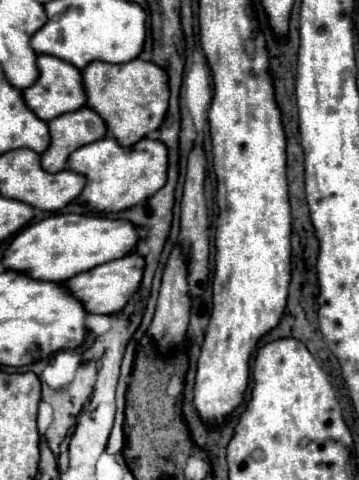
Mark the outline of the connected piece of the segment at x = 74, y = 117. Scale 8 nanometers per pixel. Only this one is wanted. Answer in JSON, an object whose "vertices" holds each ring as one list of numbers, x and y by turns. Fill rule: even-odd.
{"vertices":[[83,106,75,112,67,112,49,120,51,144,41,154,41,166,47,172,61,172,67,168,67,158,77,148,105,138,107,128,97,112]]}

